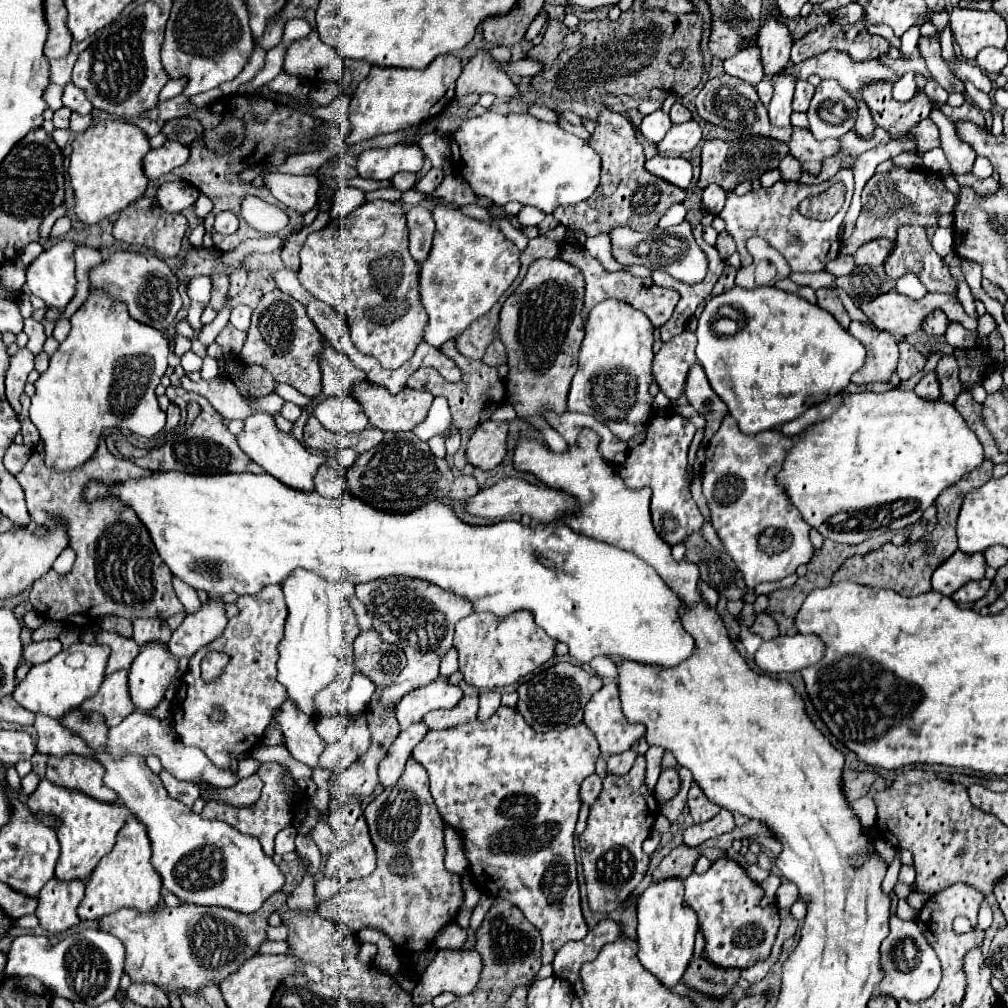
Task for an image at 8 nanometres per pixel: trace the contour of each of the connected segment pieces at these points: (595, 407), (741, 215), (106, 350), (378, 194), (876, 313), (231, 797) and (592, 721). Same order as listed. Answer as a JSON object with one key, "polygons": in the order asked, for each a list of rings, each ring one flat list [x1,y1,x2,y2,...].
{"polygons":[[[603,300,599,302,587,316,585,322,585,340,579,352,579,368,571,382,569,392,569,410,571,412,585,412,595,416,599,422,603,422,617,438,629,440,631,434,637,434,645,430,645,426,651,420,653,412,653,396,649,394,649,384,653,382,653,324,651,320,631,308,629,304,623,304,621,300]],[[841,168,835,174,835,180,841,180,847,188,845,194,845,204,843,208,835,214,835,218,821,222,821,220,813,220,807,216,799,214,799,202,803,198,815,196,828,188,828,181,823,184,813,184,813,186,805,186,801,182,787,182,779,180,777,184,773,184,771,188,759,188,759,190,751,190,745,196,737,196,737,194,729,194,727,196,727,204,721,210,721,218,727,224,727,232,735,238,737,242,737,252,741,254,741,266,749,266,753,262,751,254,747,252,745,244,751,236,761,236,769,242,769,246,773,246,775,250,779,250,783,254,783,258,789,262,793,272,821,272,829,260,837,258,841,242,839,242,839,228,843,224,843,218,849,210,851,204,851,196,853,196,853,172,851,168]],[[91,290,87,302,71,316,71,332,67,340,51,356,49,368,35,382,37,392,31,398,29,416,39,430,45,448,47,468,59,472,79,468,97,450,103,430,119,424,139,424,139,434,145,438,151,438,157,432,161,432,165,426,165,412,159,408,155,388,159,386,161,376,167,370,167,356,169,340,163,332,133,320,127,314,127,308,123,308,123,304,109,300,99,290]],[[395,187,393,188,382,188,373,192,369,192,365,194,366,201,373,200,387,200,389,202,396,202,401,200,402,192,397,190]],[[895,290,863,304,861,310,879,330,887,330,897,338,905,338,921,330,923,320,935,308,947,308,949,300,943,294,927,292,921,300,911,300]],[[253,774,249,778,239,780,239,784,235,784,233,788,221,788,221,790,207,788,205,798,207,800,211,800,211,798,223,800,223,802,229,802,233,806,251,806,259,800,261,788,263,788,263,780,257,774]],[[617,682,605,684,591,696,583,722,595,732,601,752,609,756,629,750,645,734,643,724,629,724,623,716]]]}

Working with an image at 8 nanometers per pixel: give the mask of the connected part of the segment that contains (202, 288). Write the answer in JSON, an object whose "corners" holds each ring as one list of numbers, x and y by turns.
{"corners":[[201,275,189,278,187,294,191,298,191,308,187,314,187,322,193,330,199,330,203,324,199,320,203,308,209,304,209,292,211,292,211,276]]}

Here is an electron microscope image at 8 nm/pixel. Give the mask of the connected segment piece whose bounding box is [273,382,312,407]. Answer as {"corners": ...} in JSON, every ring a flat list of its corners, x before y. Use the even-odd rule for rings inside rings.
{"corners":[[275,382,275,388,273,388,273,390,274,393,281,396,284,400,292,401,300,407,307,406,312,401,312,398,303,396,295,388,291,388,291,386,287,386,287,384,279,384,279,382]]}

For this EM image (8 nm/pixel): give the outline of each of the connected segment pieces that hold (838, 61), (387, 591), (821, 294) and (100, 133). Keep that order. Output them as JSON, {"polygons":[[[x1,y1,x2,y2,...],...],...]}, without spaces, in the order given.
{"polygons":[[[831,50,831,52,823,52,823,54,819,54,819,64,815,62,815,64,805,64,805,62,801,62,801,64,789,64,789,68,785,68,781,74,777,74,777,76,773,76,773,80,775,78,779,78,779,76,791,76,793,80,805,80,807,76,811,76,811,74,817,74,817,76,821,76,821,78,835,78,847,92,859,92,861,90,861,86,865,86,865,84,869,84,869,82,875,82,875,80,887,80,887,82,895,82,895,80,899,80,899,76,895,74,895,72,891,72,889,68,885,68,885,66,881,66,877,60,869,60,869,62,853,62,847,54,843,54,843,52,839,52,839,50]],[[411,578,373,580,355,586,355,594,369,610,373,628,381,634,381,640,399,646,407,656,407,668,401,670,395,682,381,692,381,700,385,704,397,704,401,696,429,684,435,680,435,676,439,676,439,662,453,646,453,628,461,618,471,614,471,602,443,588,435,588,431,584,423,584,423,580]],[[817,290,817,304,821,308,825,308,827,312,833,314,833,318,847,330,849,324,851,324,851,318,845,310,845,306,841,304,841,300,831,292,831,290]],[[97,120,85,132,77,134,69,156,69,176,75,190,75,214,87,222,95,224,105,216,121,212,131,202,143,196,149,178,143,168,143,158,151,150,149,136,127,120]]]}

